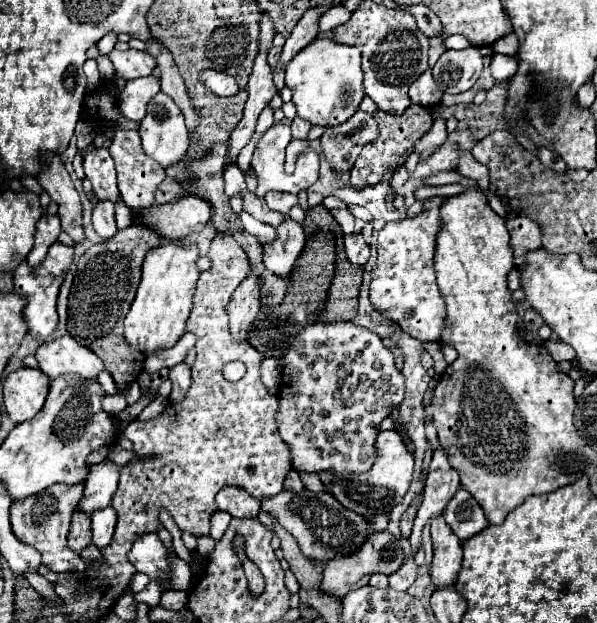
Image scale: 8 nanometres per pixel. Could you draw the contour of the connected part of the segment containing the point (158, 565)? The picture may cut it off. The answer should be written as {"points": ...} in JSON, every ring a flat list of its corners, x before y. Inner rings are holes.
{"points":[[140,533,132,543,128,561,150,579,168,579,166,549,158,533]]}

